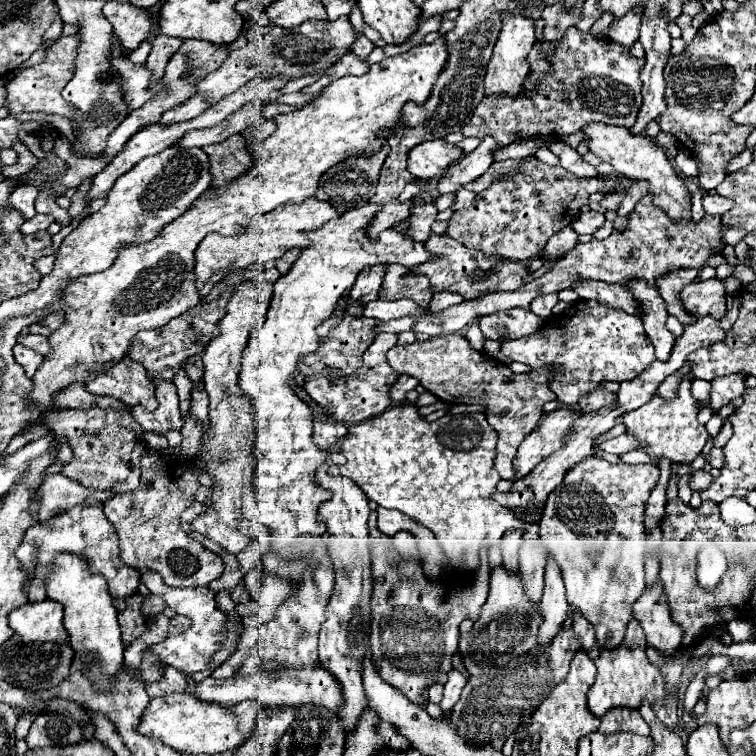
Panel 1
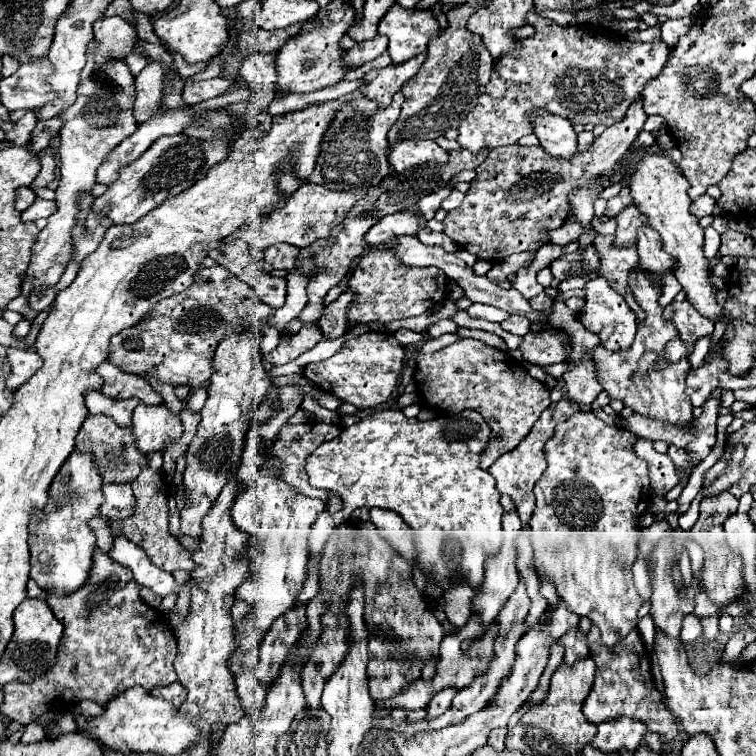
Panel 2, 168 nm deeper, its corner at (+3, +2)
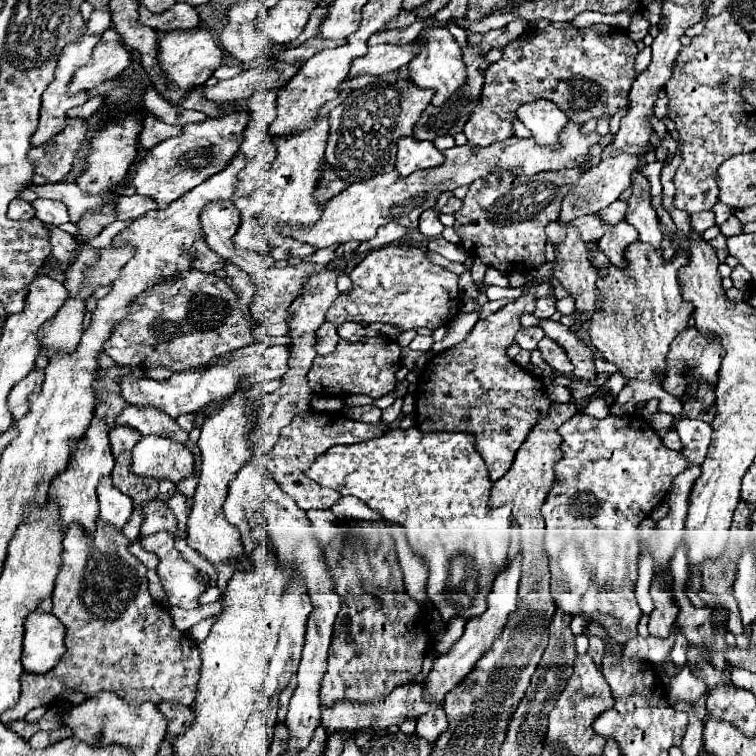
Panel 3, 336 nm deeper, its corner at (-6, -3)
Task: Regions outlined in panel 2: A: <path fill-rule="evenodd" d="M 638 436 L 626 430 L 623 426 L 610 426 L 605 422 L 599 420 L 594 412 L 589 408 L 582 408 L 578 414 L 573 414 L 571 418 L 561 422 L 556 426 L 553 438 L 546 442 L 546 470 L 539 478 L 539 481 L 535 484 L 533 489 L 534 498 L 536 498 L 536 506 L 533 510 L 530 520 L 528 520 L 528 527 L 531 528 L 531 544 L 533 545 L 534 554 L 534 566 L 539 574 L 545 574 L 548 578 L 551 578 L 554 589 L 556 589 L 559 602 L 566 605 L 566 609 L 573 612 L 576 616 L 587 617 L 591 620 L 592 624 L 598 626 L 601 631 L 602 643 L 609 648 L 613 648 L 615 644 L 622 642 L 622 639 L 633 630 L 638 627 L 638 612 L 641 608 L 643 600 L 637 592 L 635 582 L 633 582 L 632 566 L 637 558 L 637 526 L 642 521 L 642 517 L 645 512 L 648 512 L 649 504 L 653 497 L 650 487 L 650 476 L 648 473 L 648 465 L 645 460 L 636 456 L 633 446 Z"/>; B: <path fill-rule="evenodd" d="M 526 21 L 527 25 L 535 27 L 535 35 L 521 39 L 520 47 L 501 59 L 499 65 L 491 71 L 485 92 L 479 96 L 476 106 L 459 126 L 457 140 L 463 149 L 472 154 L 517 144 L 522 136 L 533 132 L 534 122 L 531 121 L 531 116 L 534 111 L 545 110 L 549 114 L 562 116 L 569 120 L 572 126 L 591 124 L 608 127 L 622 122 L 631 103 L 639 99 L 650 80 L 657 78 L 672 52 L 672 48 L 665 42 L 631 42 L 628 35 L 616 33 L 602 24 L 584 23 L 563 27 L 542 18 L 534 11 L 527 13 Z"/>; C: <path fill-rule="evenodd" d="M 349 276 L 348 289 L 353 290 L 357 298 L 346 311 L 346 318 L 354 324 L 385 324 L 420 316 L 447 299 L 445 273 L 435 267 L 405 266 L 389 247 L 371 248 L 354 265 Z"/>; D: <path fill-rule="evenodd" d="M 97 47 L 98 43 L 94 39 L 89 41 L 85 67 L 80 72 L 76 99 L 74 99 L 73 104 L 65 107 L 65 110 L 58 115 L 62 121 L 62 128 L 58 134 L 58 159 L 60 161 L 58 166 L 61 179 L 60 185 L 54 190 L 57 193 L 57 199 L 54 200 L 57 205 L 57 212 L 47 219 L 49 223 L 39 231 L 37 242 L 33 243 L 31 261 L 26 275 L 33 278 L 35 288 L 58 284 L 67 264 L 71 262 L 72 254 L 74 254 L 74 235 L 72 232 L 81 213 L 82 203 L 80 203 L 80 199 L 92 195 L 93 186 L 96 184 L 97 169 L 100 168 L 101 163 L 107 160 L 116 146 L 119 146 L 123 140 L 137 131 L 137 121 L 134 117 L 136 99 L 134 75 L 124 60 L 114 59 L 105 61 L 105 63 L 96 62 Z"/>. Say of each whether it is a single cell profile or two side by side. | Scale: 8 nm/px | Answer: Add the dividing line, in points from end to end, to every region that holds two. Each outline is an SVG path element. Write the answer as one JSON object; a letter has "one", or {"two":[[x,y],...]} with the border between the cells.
{"A":"one","B":"one","C":"one","D":"one"}

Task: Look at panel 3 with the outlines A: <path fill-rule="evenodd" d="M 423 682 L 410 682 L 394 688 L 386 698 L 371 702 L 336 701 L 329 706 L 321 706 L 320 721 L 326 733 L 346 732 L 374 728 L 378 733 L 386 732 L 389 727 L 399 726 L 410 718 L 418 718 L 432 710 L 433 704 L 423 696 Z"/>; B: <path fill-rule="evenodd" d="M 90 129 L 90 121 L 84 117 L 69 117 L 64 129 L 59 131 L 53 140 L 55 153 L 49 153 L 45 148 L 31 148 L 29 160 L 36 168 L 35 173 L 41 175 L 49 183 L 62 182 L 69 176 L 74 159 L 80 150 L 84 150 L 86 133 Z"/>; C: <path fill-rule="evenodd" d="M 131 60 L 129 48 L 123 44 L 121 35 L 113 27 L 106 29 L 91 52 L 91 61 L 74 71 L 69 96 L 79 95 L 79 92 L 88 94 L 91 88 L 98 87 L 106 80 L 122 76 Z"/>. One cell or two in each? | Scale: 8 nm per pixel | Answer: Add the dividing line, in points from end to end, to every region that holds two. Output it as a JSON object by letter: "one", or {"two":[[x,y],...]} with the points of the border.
{"A":"one","B":"one","C":"one"}

